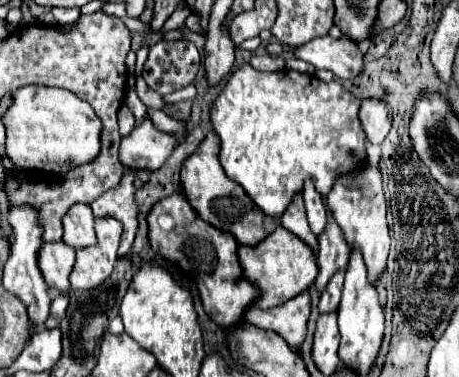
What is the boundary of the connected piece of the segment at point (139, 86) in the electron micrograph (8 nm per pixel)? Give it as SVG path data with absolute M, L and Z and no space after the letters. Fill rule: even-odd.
M136 77L135 90L147 108L151 108L151 110L163 110L163 108L165 108L163 96L155 94L155 92L143 82L143 77Z

